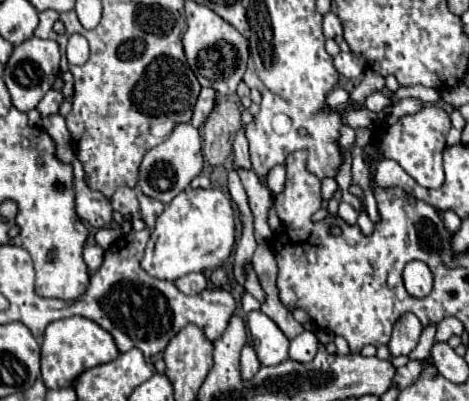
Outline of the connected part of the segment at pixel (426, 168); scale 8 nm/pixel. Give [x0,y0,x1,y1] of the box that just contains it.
[364,103,452,189]

